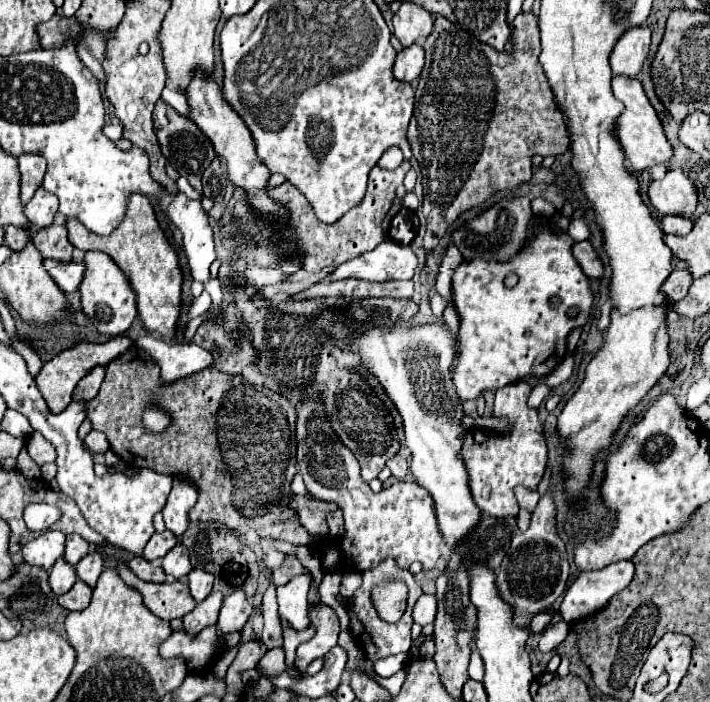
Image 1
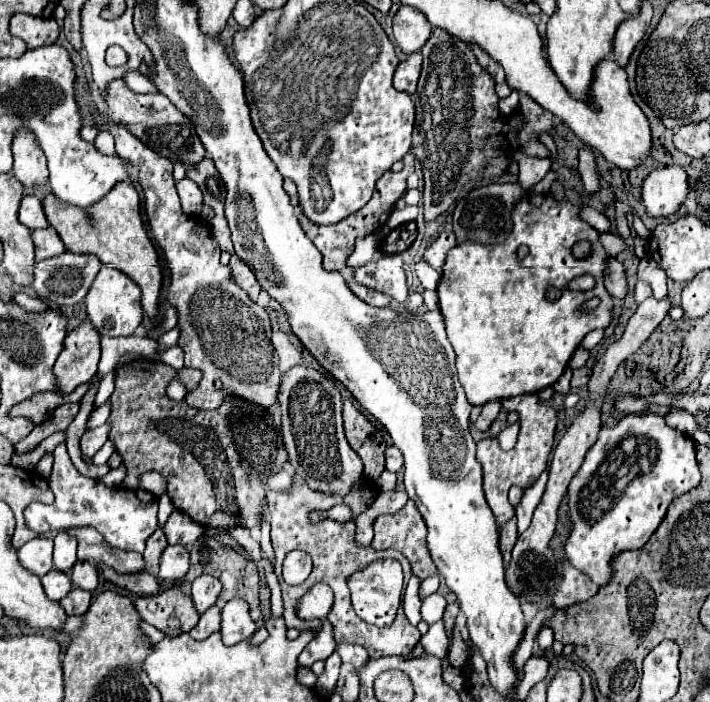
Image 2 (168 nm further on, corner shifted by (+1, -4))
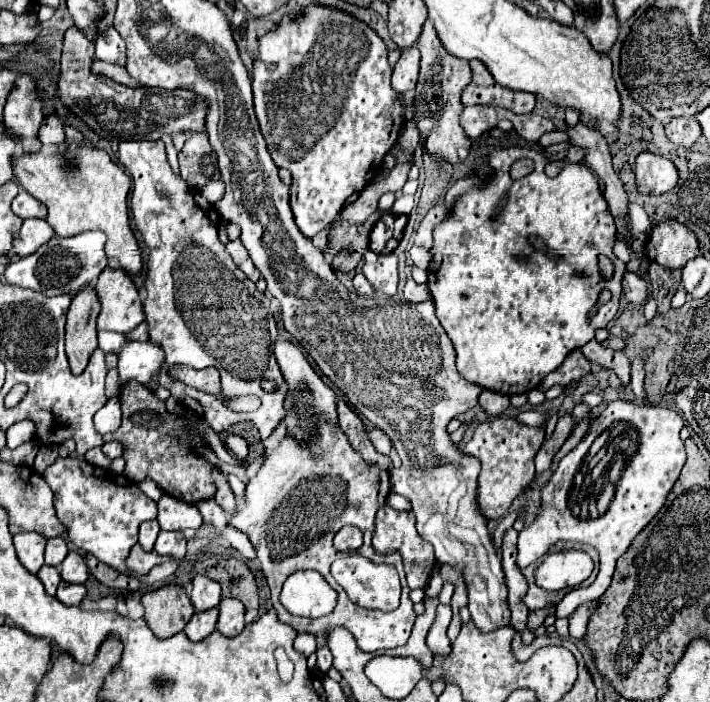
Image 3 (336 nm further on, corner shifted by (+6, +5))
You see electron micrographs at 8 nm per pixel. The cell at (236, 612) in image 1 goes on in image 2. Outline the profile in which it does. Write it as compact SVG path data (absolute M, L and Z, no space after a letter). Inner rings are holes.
M232 598L230 602L226 602L226 606L222 610L222 624L220 624L222 642L226 646L238 644L238 642L250 638L254 634L254 630L256 630L256 624L250 618L248 602L242 598Z

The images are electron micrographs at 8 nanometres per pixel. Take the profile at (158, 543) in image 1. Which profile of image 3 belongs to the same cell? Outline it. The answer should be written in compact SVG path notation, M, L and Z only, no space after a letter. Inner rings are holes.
M151 519L151 521L143 521L139 525L139 545L145 549L145 551L151 551L153 545L155 545L155 539L159 535L159 523L157 519Z

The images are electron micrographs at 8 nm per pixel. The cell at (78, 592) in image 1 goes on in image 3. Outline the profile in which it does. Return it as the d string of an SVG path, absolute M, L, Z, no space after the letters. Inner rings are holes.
M61 581L55 597L61 603L65 603L65 605L79 605L83 601L83 597L85 597L85 587L83 585L71 585L71 583Z

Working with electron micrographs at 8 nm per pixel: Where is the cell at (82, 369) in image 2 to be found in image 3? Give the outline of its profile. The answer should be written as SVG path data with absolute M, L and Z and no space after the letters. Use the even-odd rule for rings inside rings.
M93 287L81 289L71 301L67 313L65 339L67 339L67 359L73 375L79 375L87 367L93 349L97 349L95 321L99 311L101 311L101 301Z

